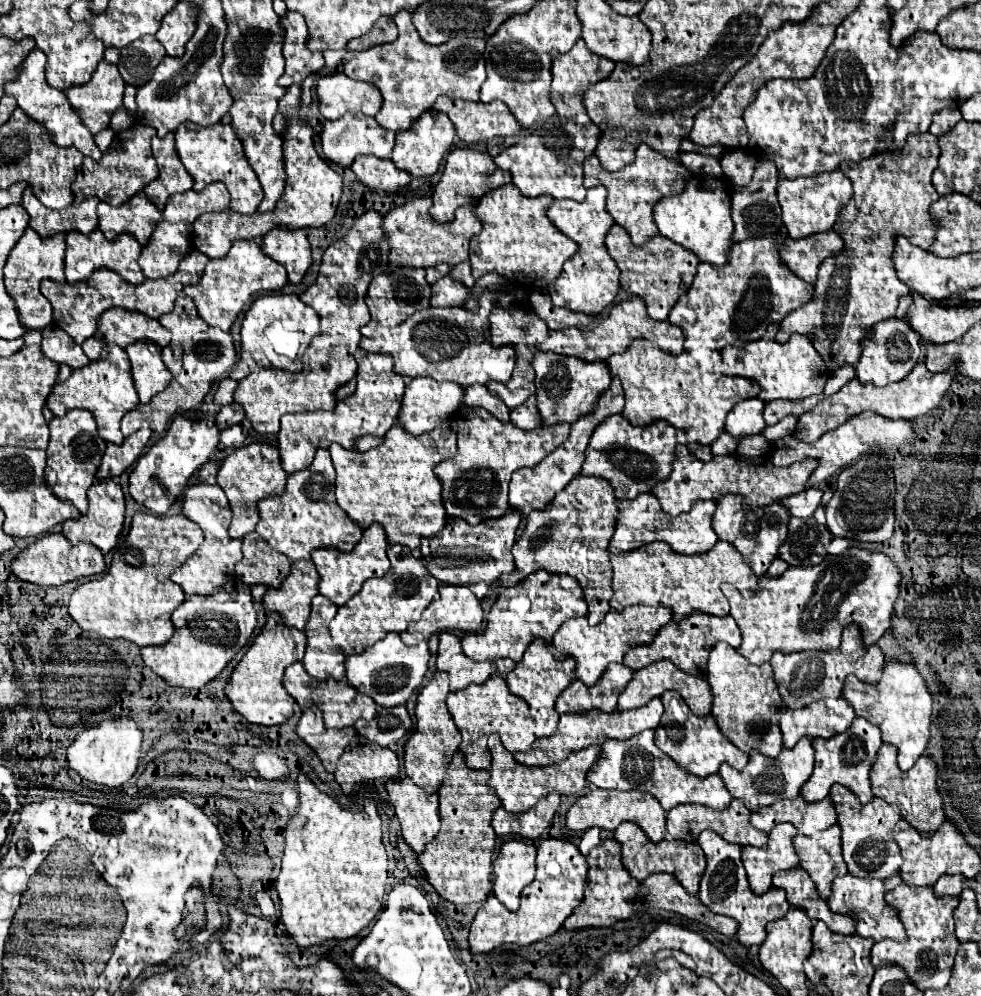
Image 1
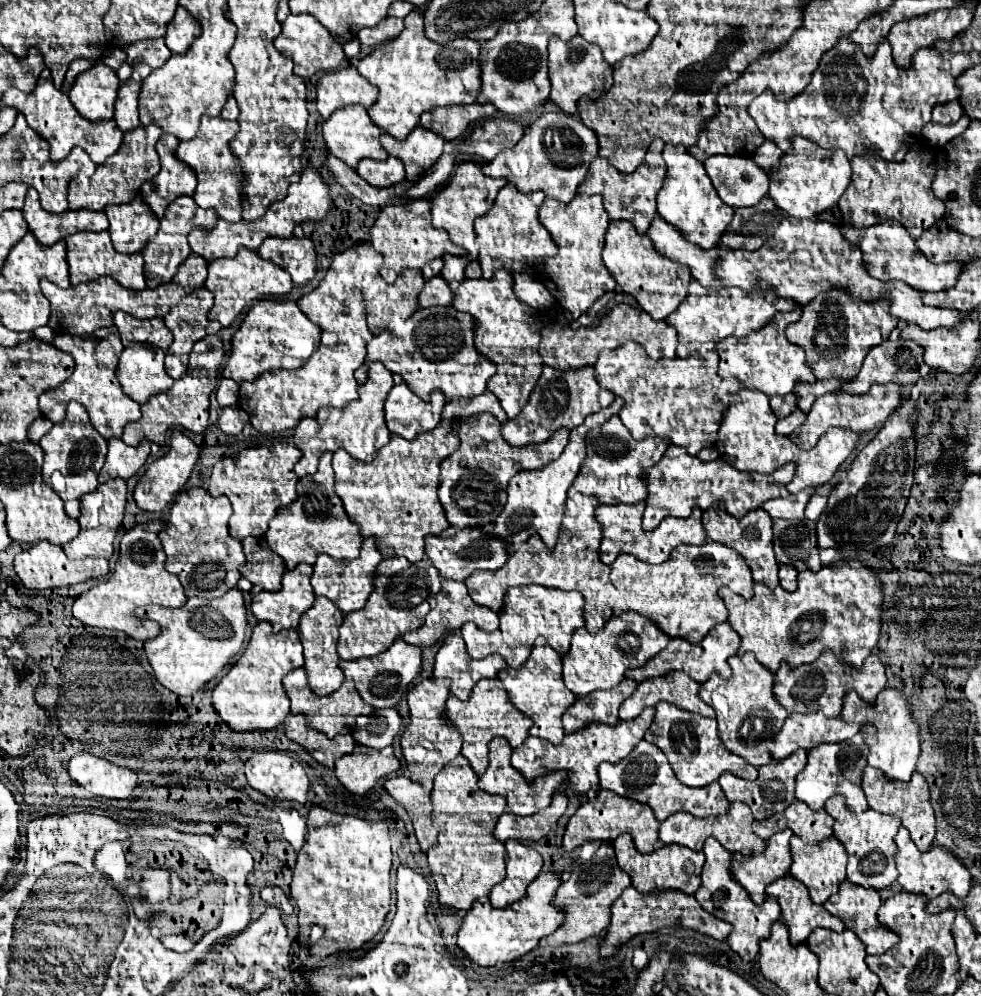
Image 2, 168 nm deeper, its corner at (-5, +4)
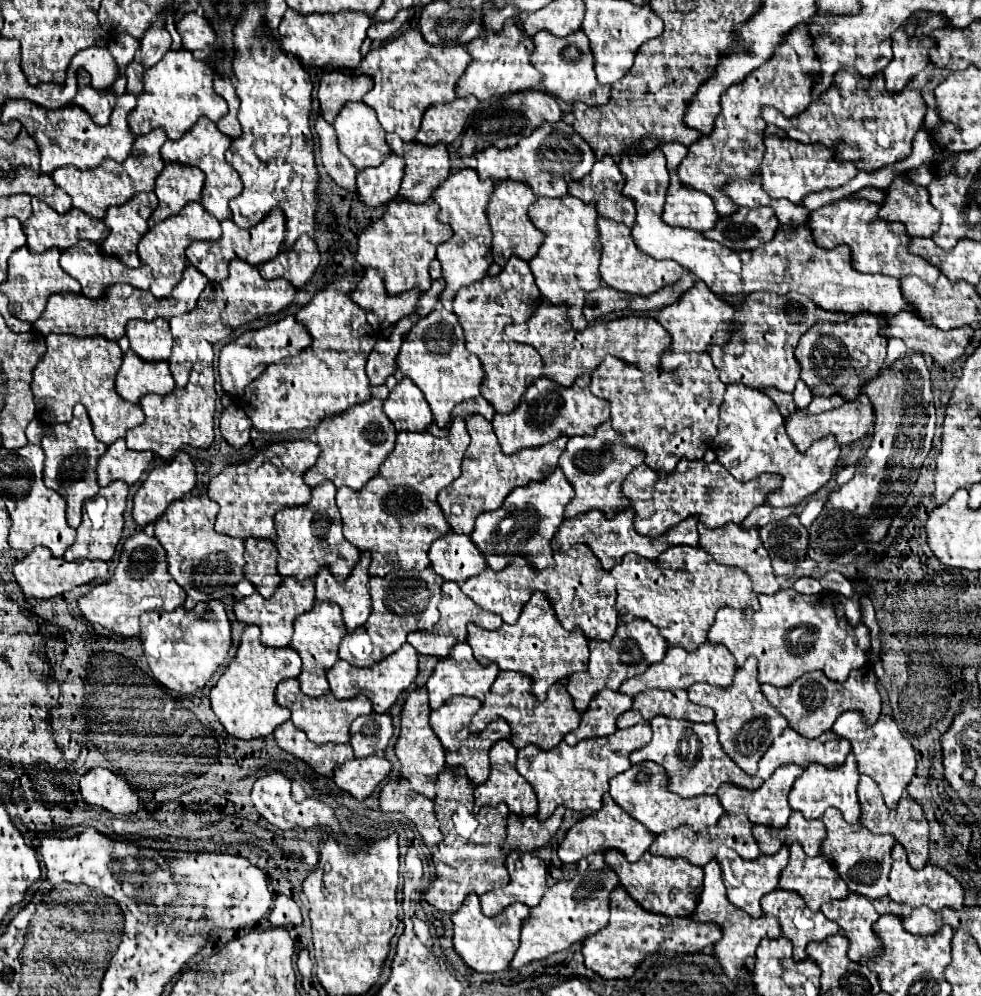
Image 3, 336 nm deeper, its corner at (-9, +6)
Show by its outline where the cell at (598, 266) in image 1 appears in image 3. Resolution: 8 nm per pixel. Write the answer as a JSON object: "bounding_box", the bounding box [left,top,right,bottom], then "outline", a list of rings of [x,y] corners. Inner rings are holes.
{"bounding_box":[529,196,601,330],"outline":[[[575,196],[561,198],[537,198],[533,206],[529,206],[529,220],[537,230],[545,234],[543,246],[537,256],[529,262],[529,268],[535,276],[535,284],[545,300],[551,304],[565,304],[567,318],[575,330],[583,330],[587,326],[583,318],[583,302],[585,294],[601,286],[599,276],[599,232],[597,232],[597,210],[593,204],[583,204]]]}

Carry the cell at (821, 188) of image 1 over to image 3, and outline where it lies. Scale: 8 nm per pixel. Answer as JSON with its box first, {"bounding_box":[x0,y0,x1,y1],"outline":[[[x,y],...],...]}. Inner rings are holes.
{"bounding_box":[761,136,859,204],"outline":[[[765,136],[765,158],[761,164],[761,186],[771,198],[785,198],[793,204],[801,204],[801,200],[807,194],[821,192],[825,188],[839,188],[847,184],[855,174],[859,172],[851,162],[837,162],[833,150],[821,146],[821,144],[801,144],[789,138],[777,138],[777,136]]]}

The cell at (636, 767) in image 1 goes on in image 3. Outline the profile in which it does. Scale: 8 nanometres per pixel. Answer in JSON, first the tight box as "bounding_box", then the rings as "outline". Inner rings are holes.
{"bounding_box":[609,762,723,834],"outline":[[[655,762],[635,764],[627,772],[617,774],[617,778],[613,778],[609,782],[609,794],[627,814],[631,814],[631,818],[639,820],[653,834],[663,834],[665,830],[671,830],[671,828],[677,828],[683,824],[691,826],[693,832],[701,832],[709,826],[715,826],[723,814],[723,808],[721,808],[717,796],[697,796],[697,798],[685,800],[685,798],[679,798],[677,794],[669,792],[667,774]]]}

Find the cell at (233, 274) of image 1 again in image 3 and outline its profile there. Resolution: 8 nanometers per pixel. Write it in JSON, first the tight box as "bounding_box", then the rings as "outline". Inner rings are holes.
{"bounding_box":[221,260,295,328],"outline":[[[233,260],[231,266],[229,266],[229,278],[221,282],[221,288],[227,296],[227,306],[221,314],[221,320],[223,324],[231,326],[231,328],[241,328],[257,318],[263,318],[263,316],[273,316],[273,314],[279,314],[281,310],[285,310],[293,298],[295,298],[295,288],[291,282],[283,280],[283,278],[277,278],[277,280],[265,280],[261,278],[259,270],[255,266],[249,266],[241,260]]]}

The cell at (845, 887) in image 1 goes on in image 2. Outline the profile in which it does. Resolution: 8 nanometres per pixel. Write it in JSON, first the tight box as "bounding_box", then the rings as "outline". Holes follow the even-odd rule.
{"bounding_box":[823,880,899,954],"outline":[[[845,880],[845,882],[841,882],[839,892],[835,896],[831,896],[823,906],[833,916],[839,916],[845,922],[845,926],[861,938],[861,942],[867,948],[867,954],[883,954],[891,946],[895,946],[899,940],[895,932],[889,932],[889,928],[881,928],[881,924],[877,924],[877,910],[881,906],[881,896],[875,888],[861,888],[859,884]]]}

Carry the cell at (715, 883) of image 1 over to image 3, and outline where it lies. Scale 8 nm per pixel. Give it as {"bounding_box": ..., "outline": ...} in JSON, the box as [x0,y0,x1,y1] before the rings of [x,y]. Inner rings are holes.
{"bounding_box":[691,860,781,980],"outline":[[[711,860],[707,866],[703,866],[703,872],[705,872],[705,884],[703,884],[703,892],[701,892],[699,904],[693,910],[693,914],[691,914],[691,920],[705,922],[705,924],[711,922],[711,924],[715,924],[715,926],[721,928],[723,938],[715,944],[713,956],[719,960],[719,966],[721,966],[721,970],[723,970],[723,974],[727,978],[731,978],[731,980],[745,978],[747,974],[753,972],[755,950],[757,950],[759,942],[763,938],[779,938],[781,936],[781,926],[779,926],[777,918],[771,918],[771,916],[751,918],[743,910],[737,910],[735,906],[731,906],[729,900],[727,900],[727,896],[725,896],[721,868],[717,866],[715,860]]]}

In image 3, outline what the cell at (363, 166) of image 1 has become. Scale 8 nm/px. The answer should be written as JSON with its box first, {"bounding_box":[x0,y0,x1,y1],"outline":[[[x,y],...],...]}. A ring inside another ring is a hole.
{"bounding_box":[357,154,403,208],"outline":[[[389,154],[377,168],[365,168],[357,172],[357,196],[369,208],[391,202],[401,186],[403,162],[397,154]]]}

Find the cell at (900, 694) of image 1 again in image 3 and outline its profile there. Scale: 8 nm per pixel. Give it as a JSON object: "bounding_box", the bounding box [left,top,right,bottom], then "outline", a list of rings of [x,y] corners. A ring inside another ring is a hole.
{"bounding_box":[831,712,917,810],"outline":[[[845,712],[845,714],[841,714],[841,718],[837,718],[837,722],[833,724],[831,730],[851,744],[851,752],[855,754],[859,774],[871,776],[879,784],[885,804],[891,810],[895,810],[897,802],[901,800],[903,790],[907,788],[907,784],[911,782],[911,778],[915,774],[915,756],[917,754],[915,754],[913,746],[903,738],[903,734],[897,728],[897,724],[893,722],[893,718],[881,716],[877,724],[865,726],[859,712]]]}

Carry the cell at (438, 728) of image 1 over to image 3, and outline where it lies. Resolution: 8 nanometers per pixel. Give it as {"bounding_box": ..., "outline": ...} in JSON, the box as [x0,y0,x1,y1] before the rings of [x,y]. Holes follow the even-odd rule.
{"bounding_box":[395,688,445,800],"outline":[[[425,688],[409,692],[409,696],[401,708],[401,732],[399,732],[399,740],[395,744],[395,756],[401,762],[401,776],[405,780],[409,780],[411,790],[433,800],[437,776],[441,770],[445,770],[445,750],[429,726],[429,712],[431,712],[431,708],[429,708]]]}

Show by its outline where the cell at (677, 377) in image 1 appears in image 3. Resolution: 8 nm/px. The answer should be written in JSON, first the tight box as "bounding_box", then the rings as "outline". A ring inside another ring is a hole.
{"bounding_box":[591,354,725,478],"outline":[[[707,354],[687,368],[677,368],[673,372],[655,370],[653,374],[643,374],[635,366],[607,356],[591,372],[591,392],[609,402],[611,426],[623,436],[623,442],[629,448],[645,452],[645,466],[657,470],[657,474],[665,478],[665,474],[673,474],[681,458],[701,460],[711,448],[717,436],[725,384],[721,384],[717,368]]]}

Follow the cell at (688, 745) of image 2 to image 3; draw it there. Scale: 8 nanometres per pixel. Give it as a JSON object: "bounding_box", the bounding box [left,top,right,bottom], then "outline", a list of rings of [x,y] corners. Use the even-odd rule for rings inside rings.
{"bounding_box":[631,718,763,798],"outline":[[[653,718],[651,722],[653,738],[641,750],[633,750],[631,764],[639,764],[645,760],[657,762],[665,768],[669,776],[669,790],[679,794],[681,798],[693,798],[701,794],[715,794],[721,784],[733,784],[745,790],[757,790],[763,780],[757,776],[747,776],[739,766],[727,758],[717,742],[717,728],[713,724],[693,724],[685,720],[669,720],[669,718]]]}

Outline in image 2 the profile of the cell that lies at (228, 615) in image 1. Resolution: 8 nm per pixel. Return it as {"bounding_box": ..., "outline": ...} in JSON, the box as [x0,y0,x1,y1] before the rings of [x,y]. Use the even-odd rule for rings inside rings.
{"bounding_box":[135,588,247,696],"outline":[[[239,588],[229,590],[217,600],[189,598],[181,608],[145,606],[137,608],[135,614],[159,622],[161,634],[145,642],[145,654],[155,672],[155,678],[175,694],[189,696],[213,680],[229,664],[229,660],[241,652],[247,628],[245,598]]]}

